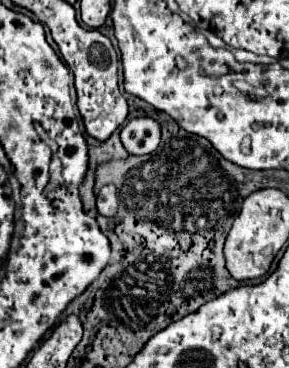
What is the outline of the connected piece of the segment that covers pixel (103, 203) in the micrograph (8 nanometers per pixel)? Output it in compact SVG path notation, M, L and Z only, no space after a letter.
M104 185L98 193L98 213L104 217L116 215L118 209L118 197L116 197L116 187L114 185Z

